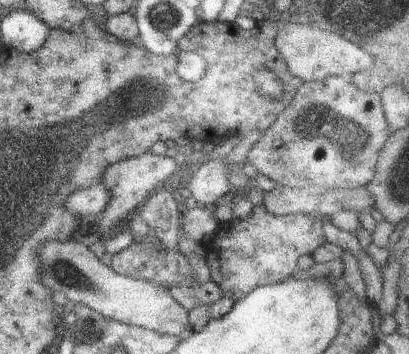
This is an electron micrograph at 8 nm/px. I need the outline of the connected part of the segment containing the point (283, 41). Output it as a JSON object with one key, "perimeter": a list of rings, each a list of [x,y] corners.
{"perimeter":[[[292,18],[285,19],[277,30],[273,43],[285,60],[292,76],[301,78],[303,82],[316,82],[326,77],[353,77],[360,71],[367,71],[374,58],[362,48],[350,44],[338,34],[322,30],[316,25],[300,25]]]}

